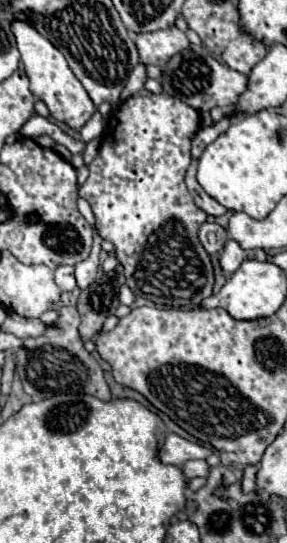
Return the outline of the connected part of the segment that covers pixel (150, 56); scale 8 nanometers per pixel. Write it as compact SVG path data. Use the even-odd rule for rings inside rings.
M169 26L157 32L137 34L135 44L139 50L141 62L155 64L155 66L165 66L173 54L189 48L187 36L177 26Z

